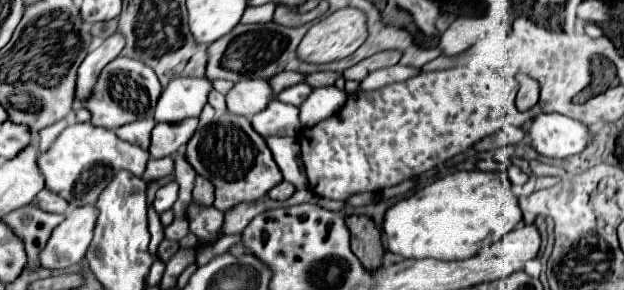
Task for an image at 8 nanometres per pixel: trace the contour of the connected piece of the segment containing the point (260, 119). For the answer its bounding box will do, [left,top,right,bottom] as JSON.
[252,100,300,136]

